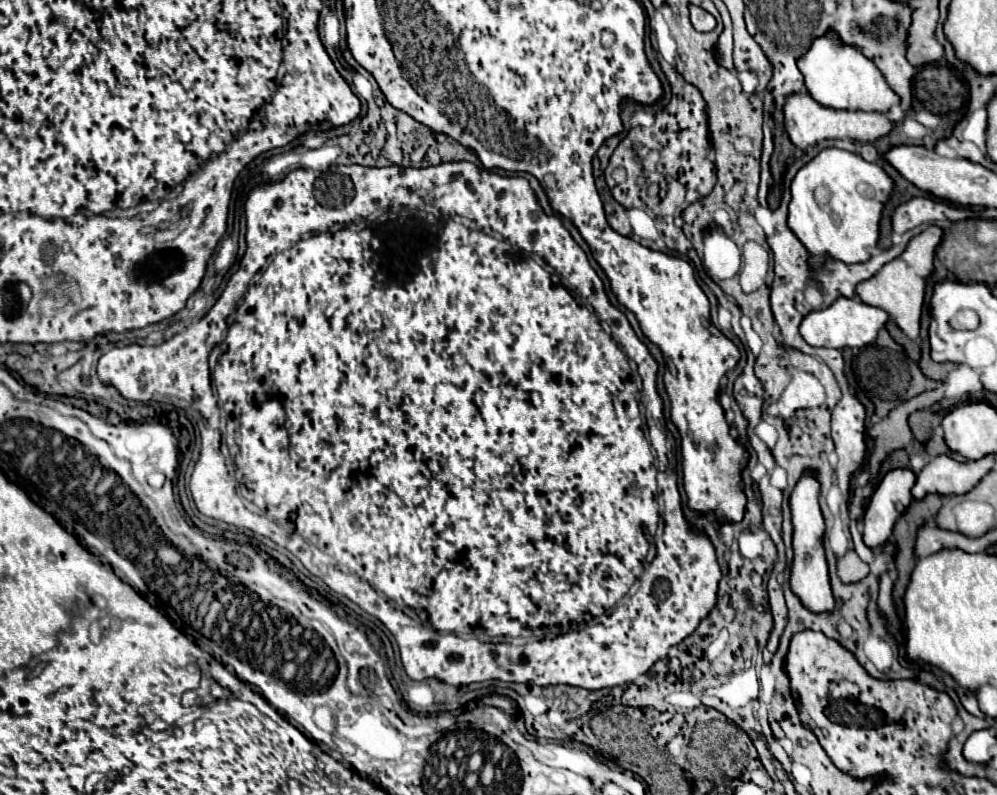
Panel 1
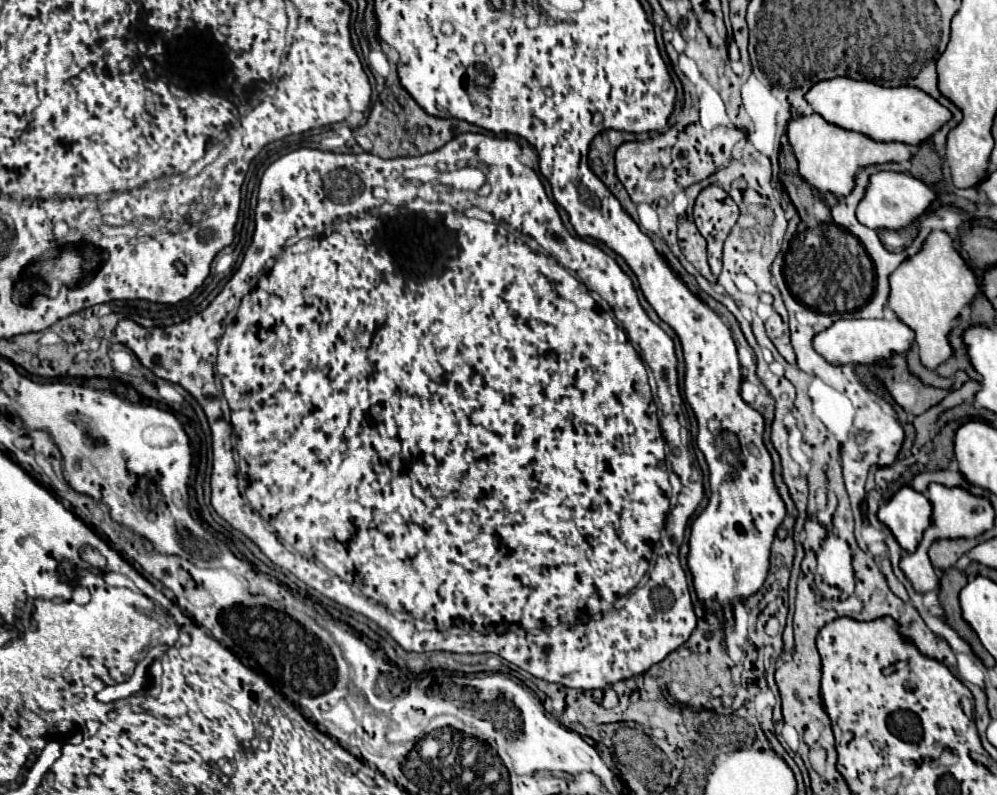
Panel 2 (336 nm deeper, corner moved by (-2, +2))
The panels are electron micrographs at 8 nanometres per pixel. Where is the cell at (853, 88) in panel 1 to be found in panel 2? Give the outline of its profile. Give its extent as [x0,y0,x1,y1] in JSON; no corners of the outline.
[805,77,951,145]

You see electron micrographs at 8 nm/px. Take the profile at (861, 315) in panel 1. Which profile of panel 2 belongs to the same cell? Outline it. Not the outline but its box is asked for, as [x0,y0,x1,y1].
[813,319,915,365]

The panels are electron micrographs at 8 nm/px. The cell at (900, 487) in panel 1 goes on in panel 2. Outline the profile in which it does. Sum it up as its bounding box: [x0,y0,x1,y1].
[877,485,931,553]

